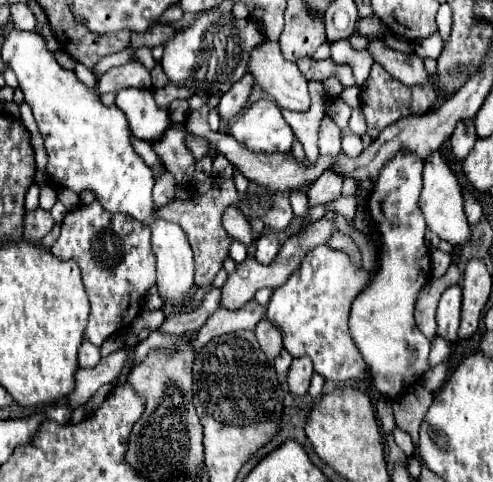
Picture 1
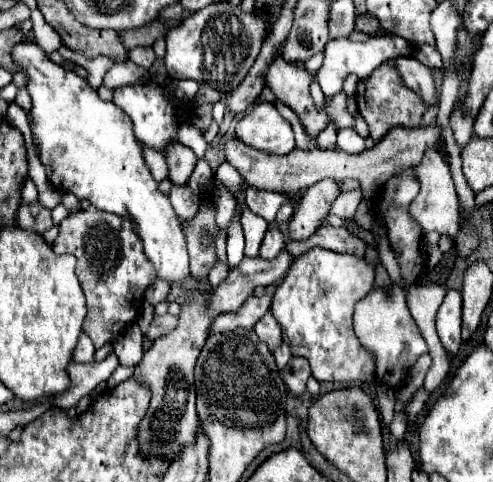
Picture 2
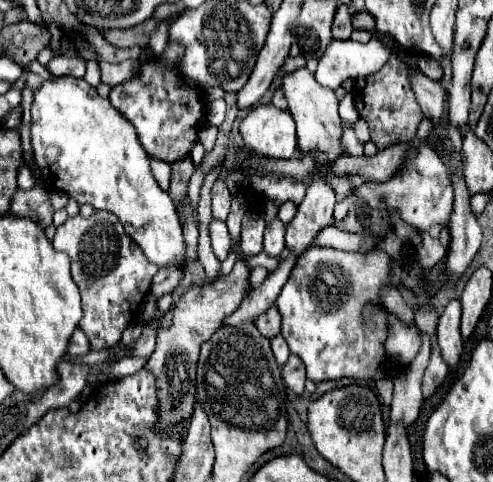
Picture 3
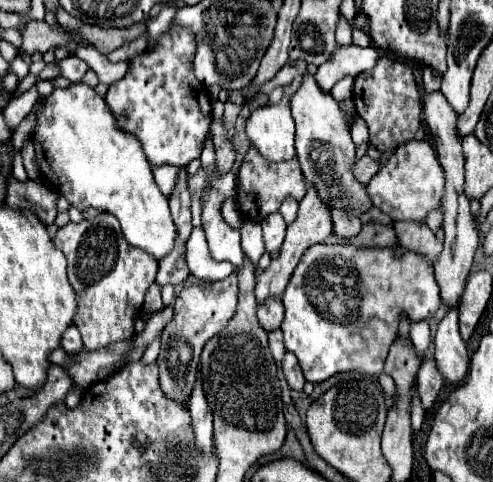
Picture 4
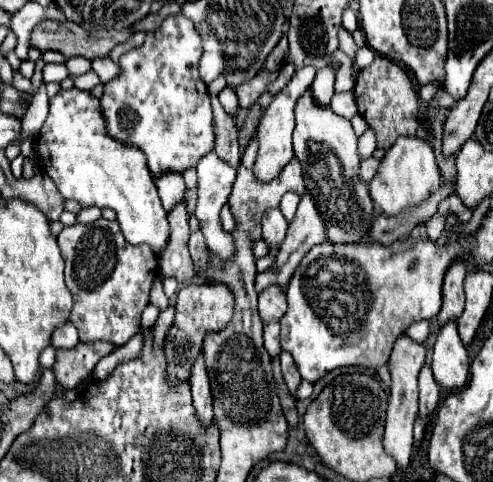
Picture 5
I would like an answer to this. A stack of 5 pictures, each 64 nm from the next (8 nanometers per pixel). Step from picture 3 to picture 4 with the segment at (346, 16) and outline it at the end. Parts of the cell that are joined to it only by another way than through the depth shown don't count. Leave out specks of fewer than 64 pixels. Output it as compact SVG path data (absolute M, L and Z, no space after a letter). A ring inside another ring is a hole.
M340 16L340 22L338 22L338 28L336 28L336 42L340 46L348 46L352 44L352 26Z

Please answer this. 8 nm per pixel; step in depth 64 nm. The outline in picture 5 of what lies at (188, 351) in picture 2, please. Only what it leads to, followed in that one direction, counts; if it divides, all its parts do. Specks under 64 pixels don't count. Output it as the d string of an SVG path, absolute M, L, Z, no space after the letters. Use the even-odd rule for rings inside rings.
M188 284L178 292L178 314L174 318L172 328L168 330L166 358L168 358L168 378L178 384L190 378L190 368L196 356L202 352L202 340L208 332L220 330L230 322L232 316L232 292L222 284Z

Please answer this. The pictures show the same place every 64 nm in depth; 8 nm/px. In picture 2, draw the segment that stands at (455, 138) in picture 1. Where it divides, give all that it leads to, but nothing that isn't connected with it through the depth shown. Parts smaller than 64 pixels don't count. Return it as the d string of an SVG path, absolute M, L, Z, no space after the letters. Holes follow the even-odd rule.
M454 110L454 114L450 116L450 126L454 130L454 138L456 138L458 146L468 144L470 136L472 136L472 124L474 124L474 118L468 114L462 114L460 110Z

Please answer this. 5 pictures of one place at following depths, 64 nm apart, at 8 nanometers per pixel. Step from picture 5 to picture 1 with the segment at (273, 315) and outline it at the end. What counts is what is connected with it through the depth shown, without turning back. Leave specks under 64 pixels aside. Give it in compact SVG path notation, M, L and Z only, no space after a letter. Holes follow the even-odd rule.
M264 318L264 320L260 320L258 324L256 324L256 336L258 336L258 342L260 342L260 348L266 352L266 356L270 358L270 360L274 360L278 354L280 354L280 348L284 348L282 346L282 336L280 336L280 330L268 320L268 318Z

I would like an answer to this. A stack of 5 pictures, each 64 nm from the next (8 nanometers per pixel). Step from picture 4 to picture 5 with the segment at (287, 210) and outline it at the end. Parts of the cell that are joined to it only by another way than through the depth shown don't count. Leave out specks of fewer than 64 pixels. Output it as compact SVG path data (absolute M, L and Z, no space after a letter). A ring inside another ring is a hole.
M288 192L288 194L284 194L284 198L282 198L282 202L280 202L280 210L282 210L282 214L286 216L288 222L294 218L294 212L296 212L298 202L300 202L300 196L298 196L296 192Z

